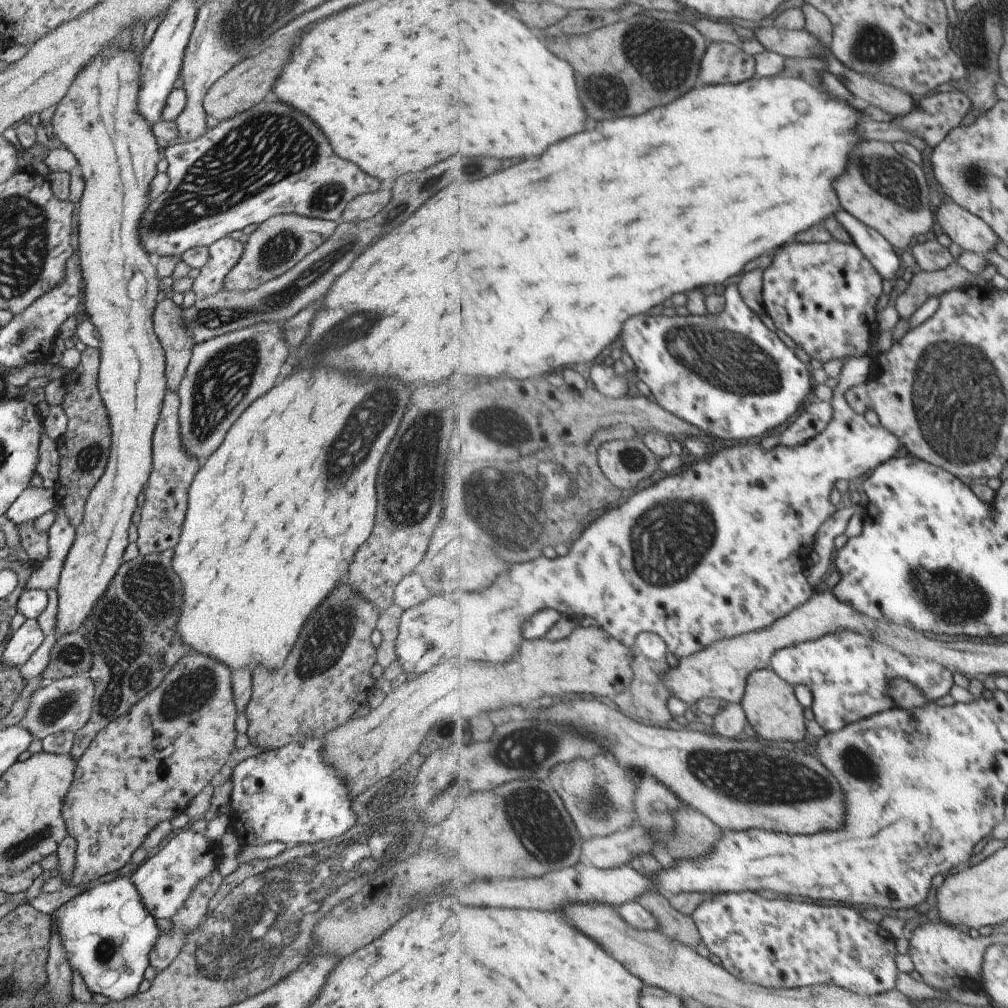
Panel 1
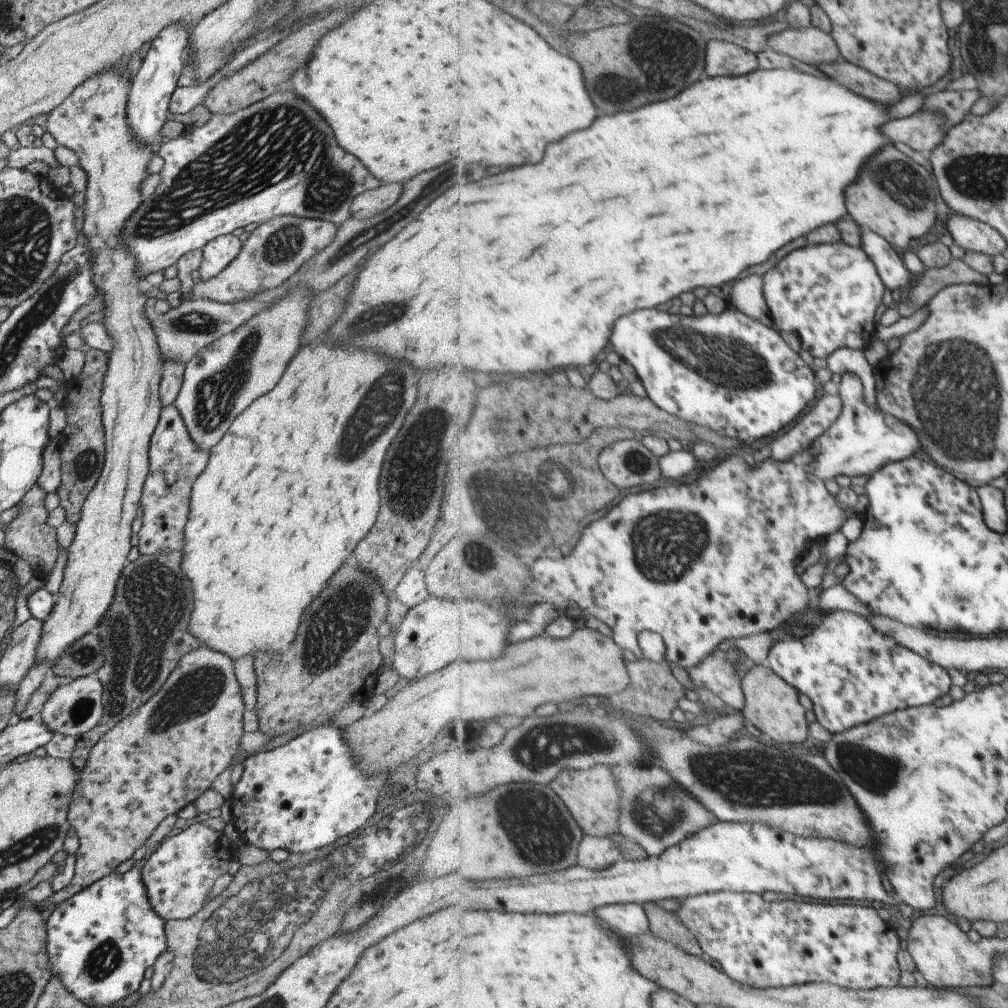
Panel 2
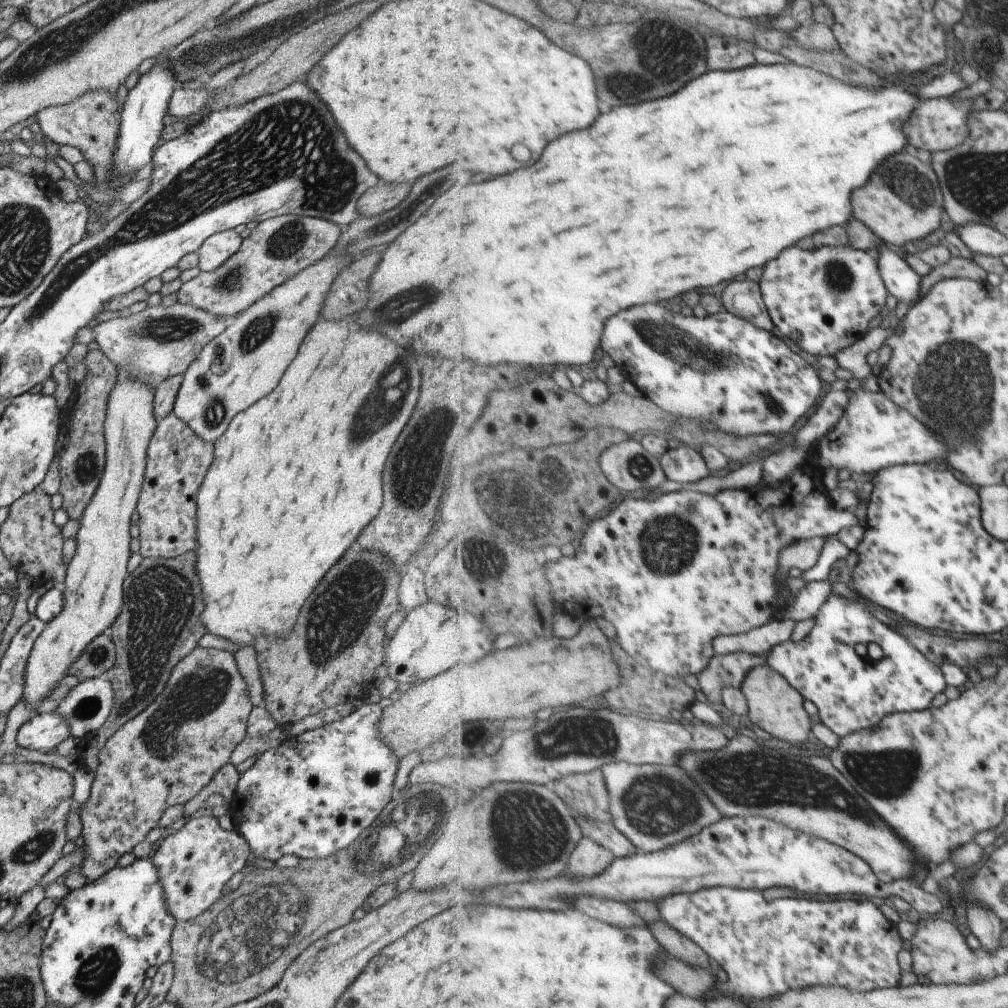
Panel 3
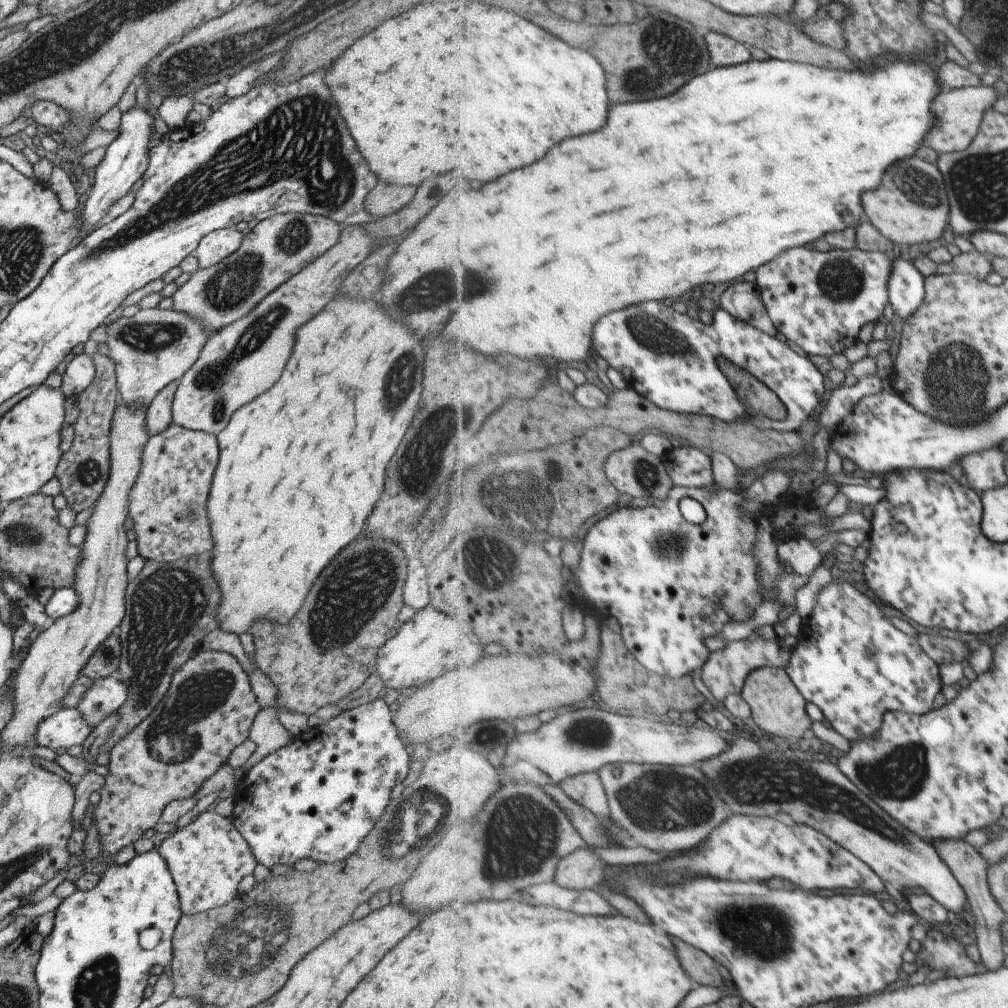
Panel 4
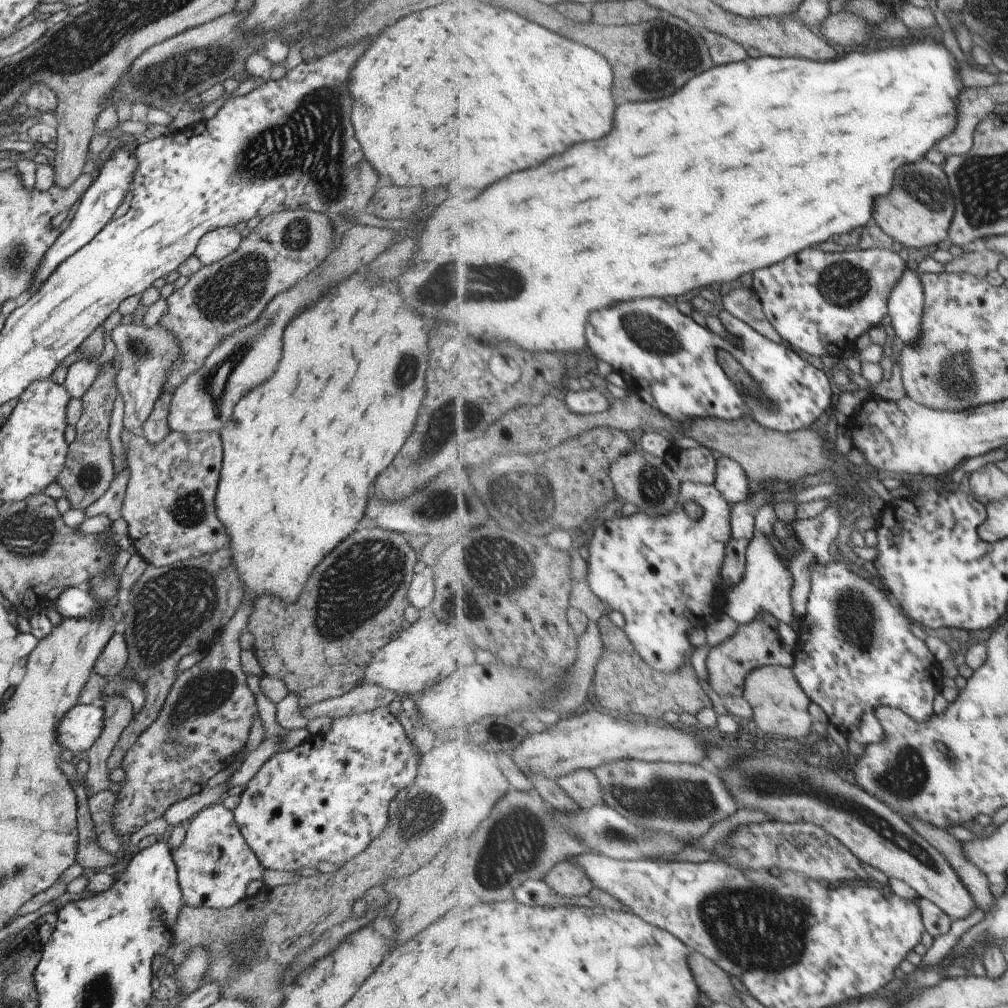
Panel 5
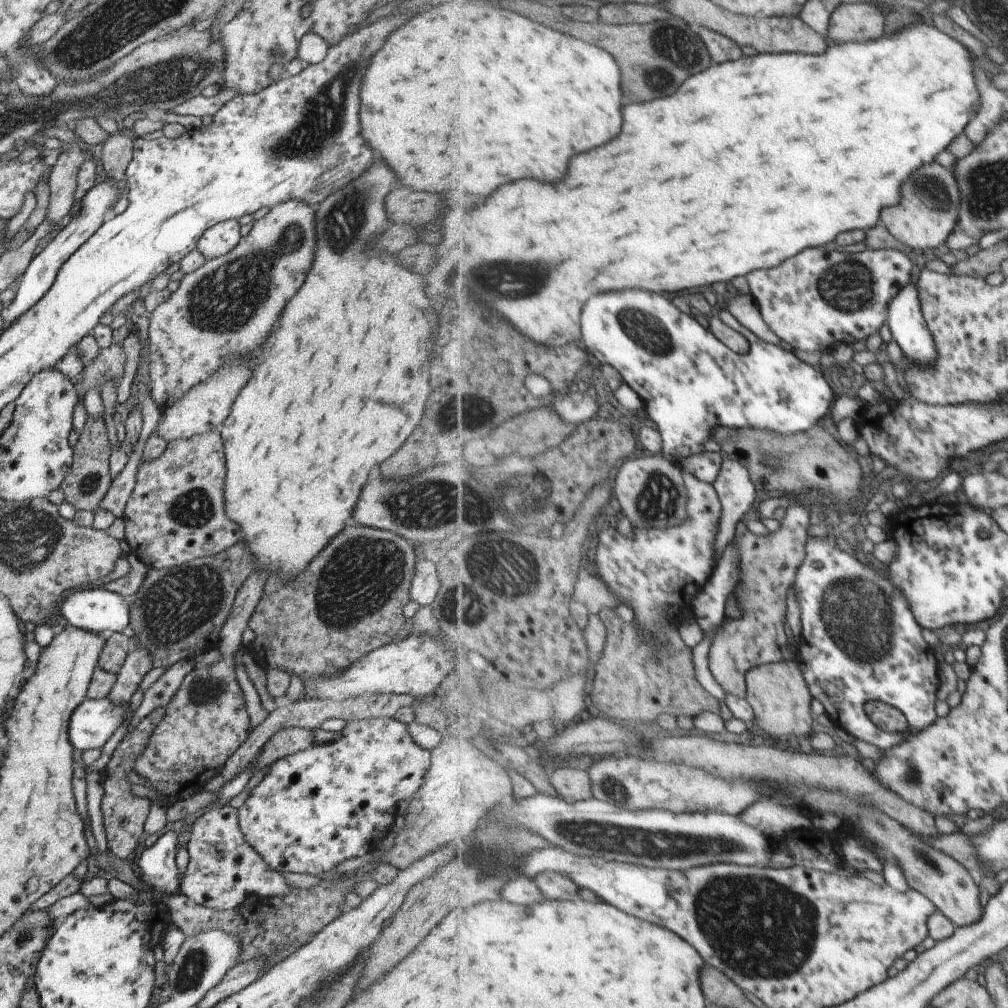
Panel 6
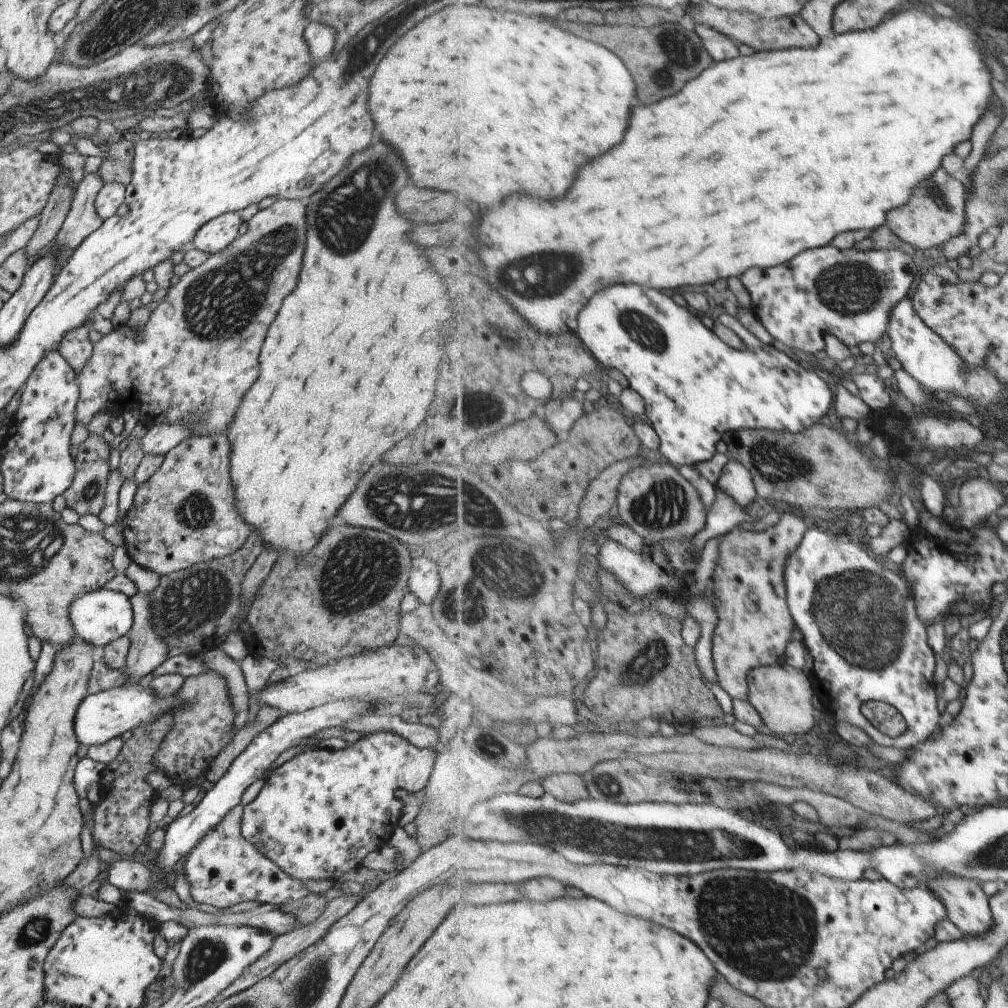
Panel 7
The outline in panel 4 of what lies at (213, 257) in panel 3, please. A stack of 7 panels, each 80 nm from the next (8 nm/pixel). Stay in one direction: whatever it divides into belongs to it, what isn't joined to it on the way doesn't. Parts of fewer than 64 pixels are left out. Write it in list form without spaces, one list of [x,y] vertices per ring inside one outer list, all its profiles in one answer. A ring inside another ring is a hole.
[[[216,230],[200,241],[193,255],[199,260],[199,268],[207,269],[240,250],[245,236],[238,230]]]

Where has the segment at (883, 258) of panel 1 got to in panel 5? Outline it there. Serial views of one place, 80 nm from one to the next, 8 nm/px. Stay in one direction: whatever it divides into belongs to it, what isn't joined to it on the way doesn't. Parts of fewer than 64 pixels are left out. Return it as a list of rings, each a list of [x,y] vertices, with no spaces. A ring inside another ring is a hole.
[[[908,267],[892,291],[889,307],[893,325],[906,344],[923,337],[926,298],[923,274]]]

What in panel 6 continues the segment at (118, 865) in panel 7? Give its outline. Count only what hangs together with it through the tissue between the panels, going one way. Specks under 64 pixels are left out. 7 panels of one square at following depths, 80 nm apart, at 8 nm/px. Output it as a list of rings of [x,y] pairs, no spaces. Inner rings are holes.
[[[87,771],[85,774],[86,781],[86,802],[89,817],[91,818],[91,831],[95,837],[97,849],[106,853],[110,852],[106,844],[106,834],[102,824],[101,800],[104,794],[102,788],[102,779],[98,772]]]

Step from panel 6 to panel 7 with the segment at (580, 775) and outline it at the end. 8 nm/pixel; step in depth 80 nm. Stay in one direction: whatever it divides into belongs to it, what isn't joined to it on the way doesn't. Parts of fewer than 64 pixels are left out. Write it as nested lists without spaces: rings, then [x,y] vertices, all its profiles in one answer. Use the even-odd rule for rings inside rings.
[[[556,773],[545,779],[545,790],[548,794],[569,803],[592,799],[588,784],[582,773]]]

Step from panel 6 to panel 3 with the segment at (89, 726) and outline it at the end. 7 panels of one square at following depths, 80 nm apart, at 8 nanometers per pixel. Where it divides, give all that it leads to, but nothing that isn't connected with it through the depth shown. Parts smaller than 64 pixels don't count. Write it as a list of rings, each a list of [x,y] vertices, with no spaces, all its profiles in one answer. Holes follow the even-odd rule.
[[[48,713],[43,715],[32,714],[30,719],[22,724],[15,736],[15,741],[20,748],[28,750],[52,750],[69,734],[67,721],[60,715]]]

